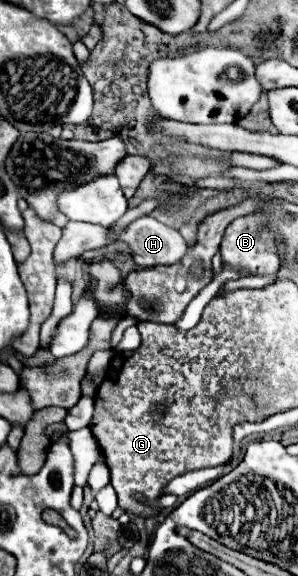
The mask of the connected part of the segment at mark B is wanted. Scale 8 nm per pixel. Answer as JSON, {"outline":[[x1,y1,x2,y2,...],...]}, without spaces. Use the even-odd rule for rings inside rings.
{"outline":[[241,216,227,226,223,242,221,242,223,264,227,264,235,270,247,272,251,276,271,276,271,274,279,272,277,250,273,246,271,234,267,234,263,222,265,222,265,216]]}

